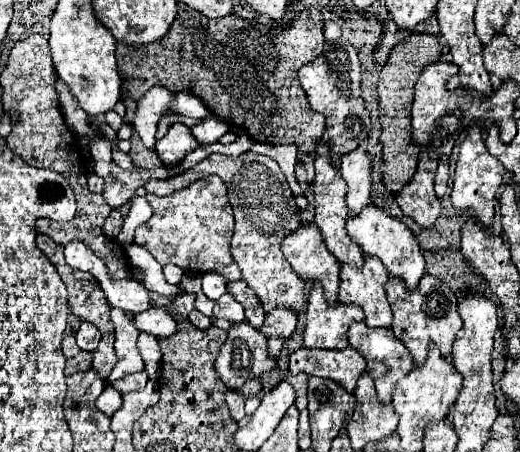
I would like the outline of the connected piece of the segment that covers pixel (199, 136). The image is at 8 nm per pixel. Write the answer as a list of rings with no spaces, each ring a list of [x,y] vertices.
[[[207,117],[205,121],[201,121],[199,125],[195,125],[191,129],[191,133],[195,135],[195,139],[203,145],[207,143],[215,143],[223,133],[227,133],[227,125],[215,117]]]

